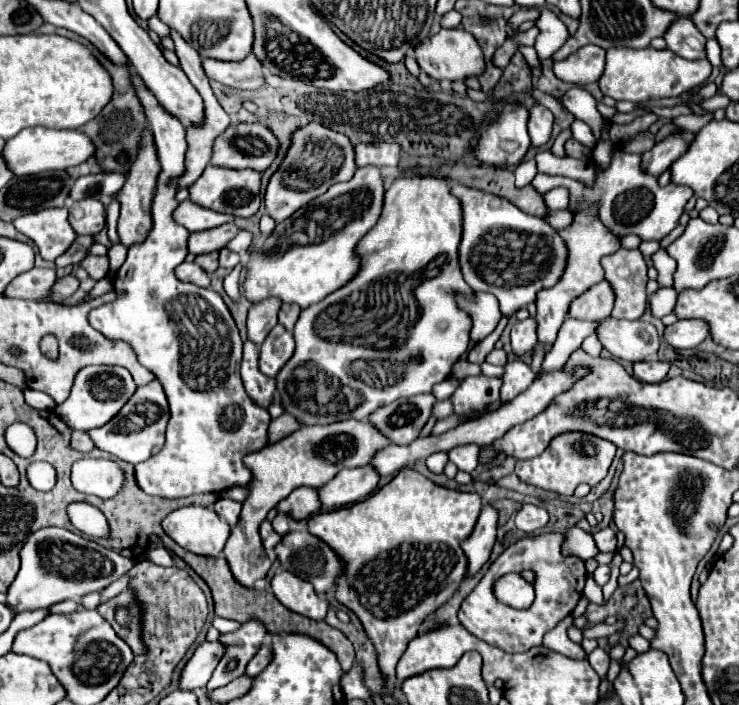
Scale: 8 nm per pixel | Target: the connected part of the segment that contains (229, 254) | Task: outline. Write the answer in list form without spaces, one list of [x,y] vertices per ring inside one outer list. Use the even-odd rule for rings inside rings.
[[[223,248],[219,251],[219,266],[233,269],[240,263],[240,256],[237,253]]]

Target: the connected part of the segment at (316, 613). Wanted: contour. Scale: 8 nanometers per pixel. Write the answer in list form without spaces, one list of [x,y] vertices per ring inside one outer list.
[[[280,571],[272,577],[270,585],[272,585],[272,591],[278,597],[278,601],[284,607],[288,607],[290,611],[306,615],[316,621],[326,617],[328,603],[314,593],[314,587],[308,581],[296,577],[288,571]]]

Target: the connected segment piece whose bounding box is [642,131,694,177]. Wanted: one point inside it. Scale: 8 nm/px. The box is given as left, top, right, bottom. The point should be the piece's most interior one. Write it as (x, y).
(658, 158)

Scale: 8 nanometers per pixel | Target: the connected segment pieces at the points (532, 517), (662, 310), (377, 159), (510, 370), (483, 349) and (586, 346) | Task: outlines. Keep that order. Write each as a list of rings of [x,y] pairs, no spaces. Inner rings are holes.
[[[524,505],[516,515],[516,527],[524,533],[534,533],[534,531],[542,529],[548,523],[548,519],[550,519],[550,515],[544,507]]]
[[[660,287],[658,291],[654,291],[648,297],[648,303],[650,303],[652,317],[662,319],[664,315],[672,313],[674,303],[676,303],[676,291],[674,291],[674,287]]]
[[[376,141],[376,143],[360,143],[360,145],[354,147],[354,151],[356,151],[358,167],[362,167],[362,165],[398,167],[402,147],[398,143]]]
[[[522,359],[510,361],[504,369],[506,369],[504,377],[502,377],[504,385],[502,385],[502,391],[500,391],[502,401],[510,401],[516,395],[520,395],[534,381],[534,377],[536,377],[532,373],[532,369]]]
[[[502,316],[496,329],[483,341],[476,344],[469,352],[467,359],[475,364],[482,364],[487,355],[494,349],[495,343],[499,340],[502,331],[506,327],[508,318]]]
[[[590,335],[590,337],[586,337],[584,339],[584,343],[582,343],[582,349],[588,353],[588,355],[592,355],[592,357],[598,357],[600,353],[602,353],[602,343],[598,341],[598,337],[596,335]]]

